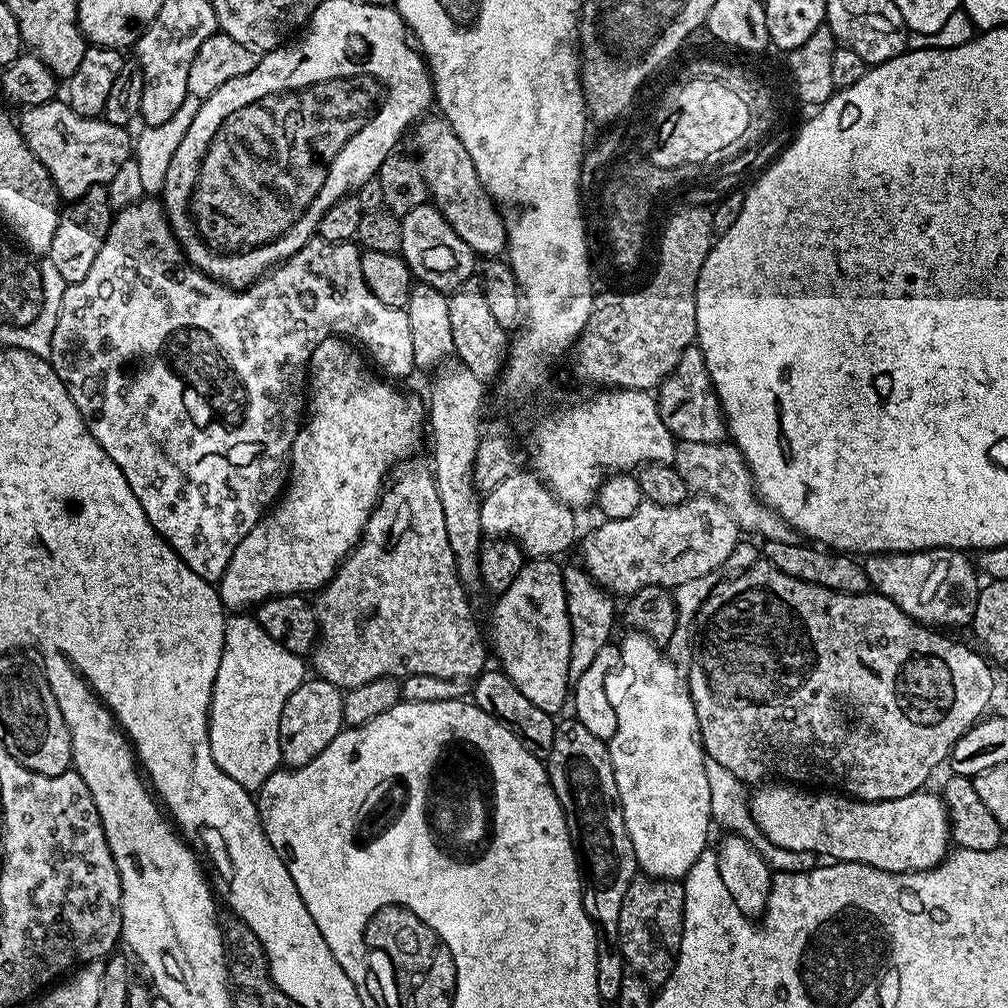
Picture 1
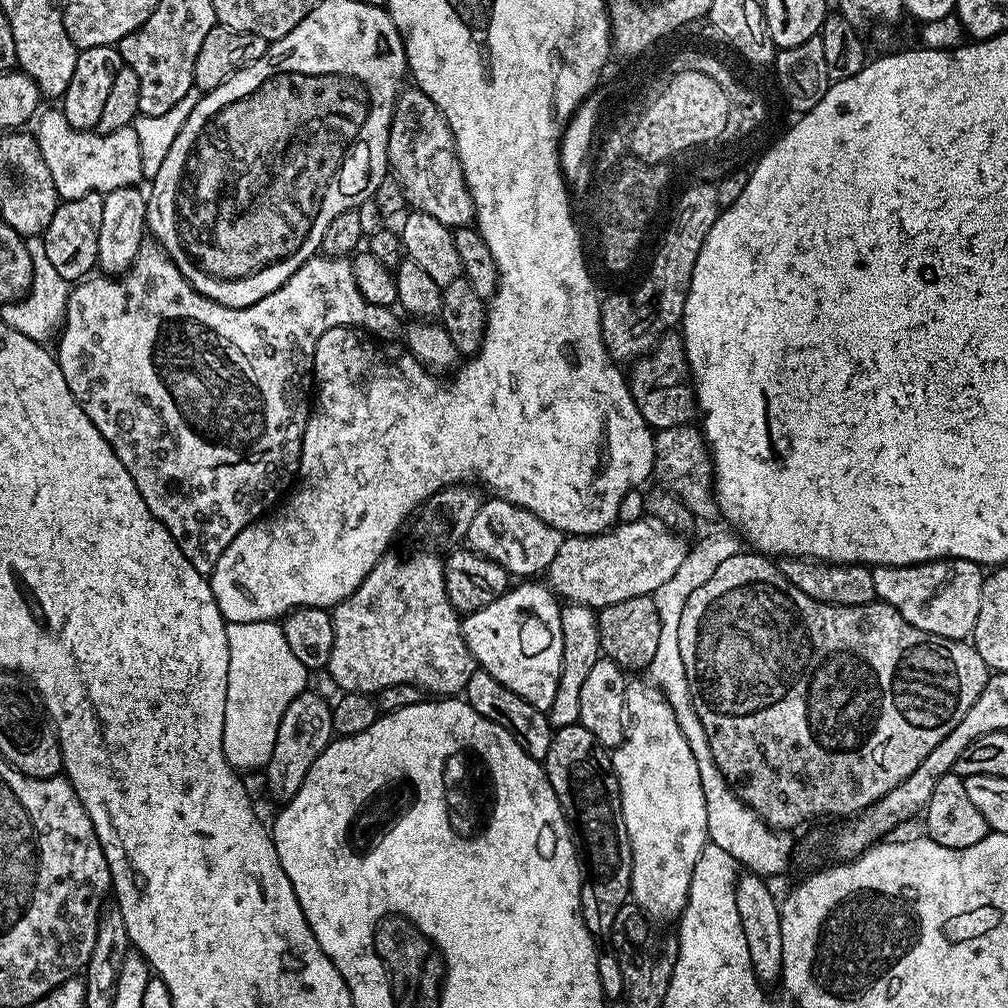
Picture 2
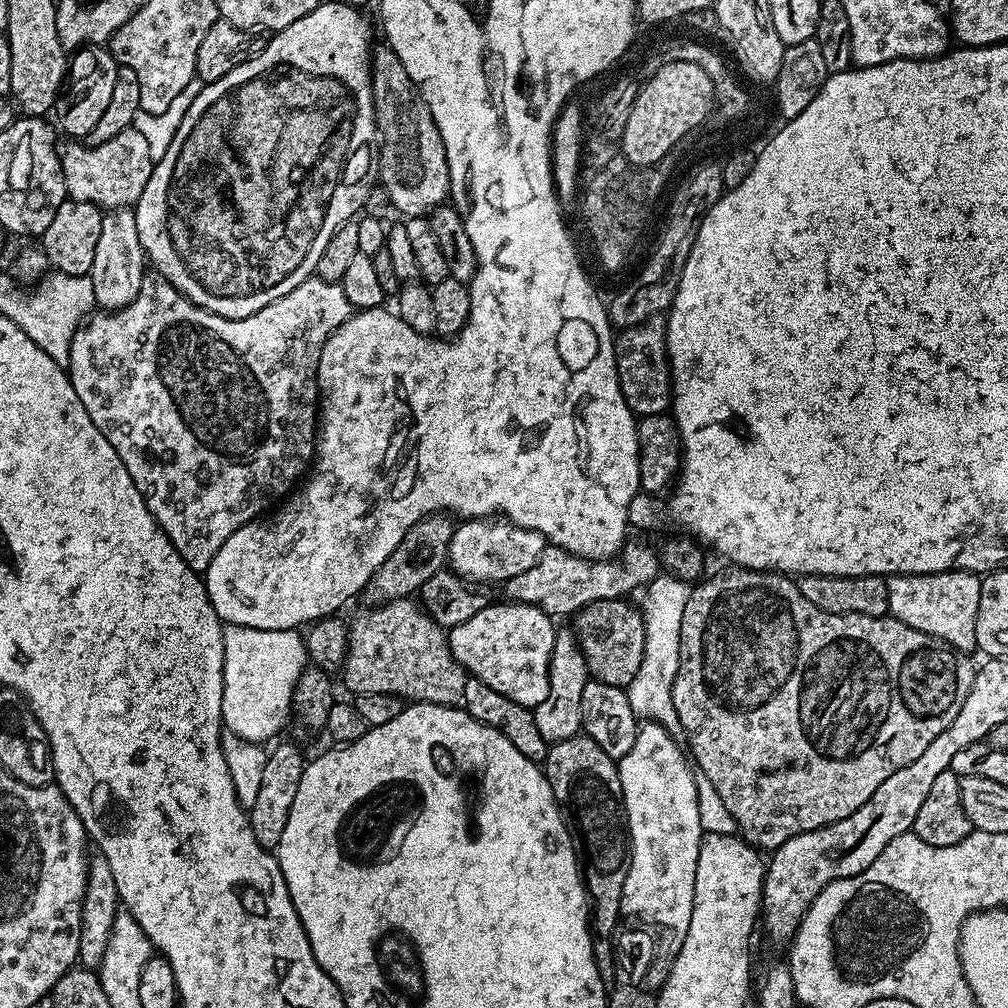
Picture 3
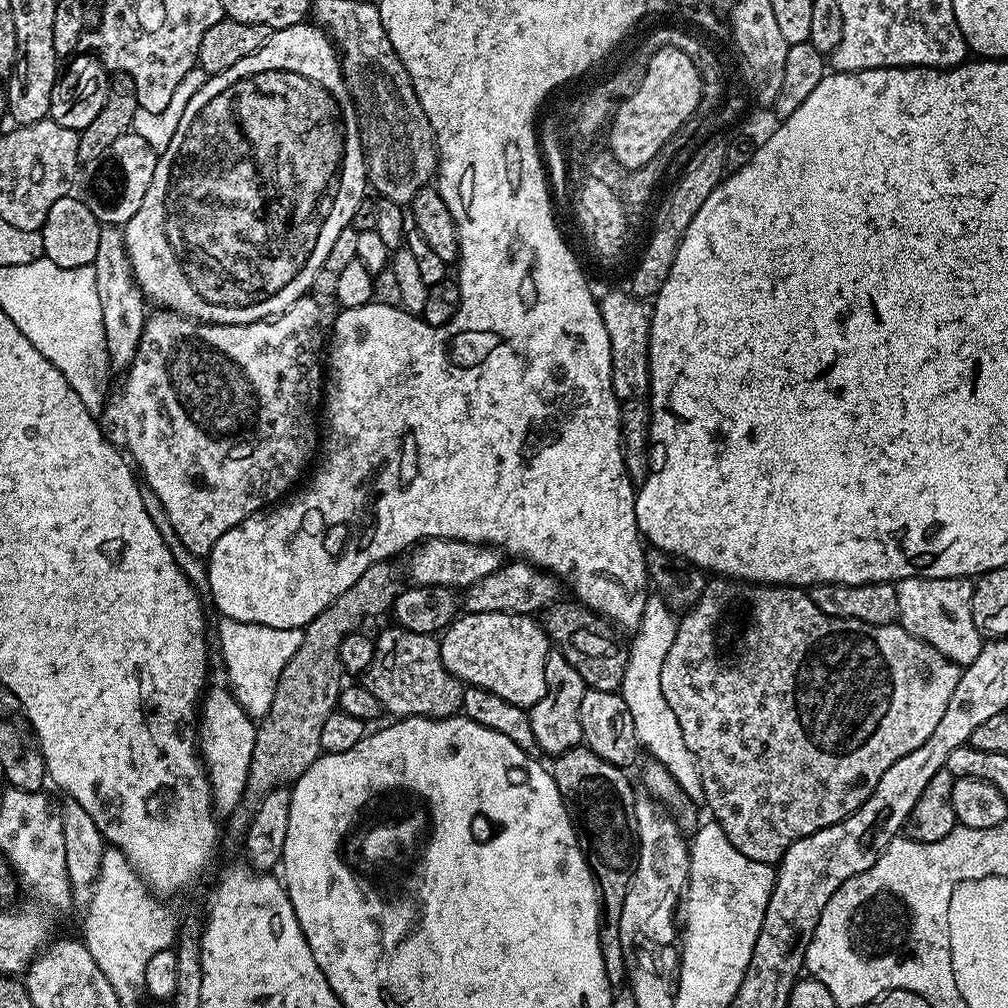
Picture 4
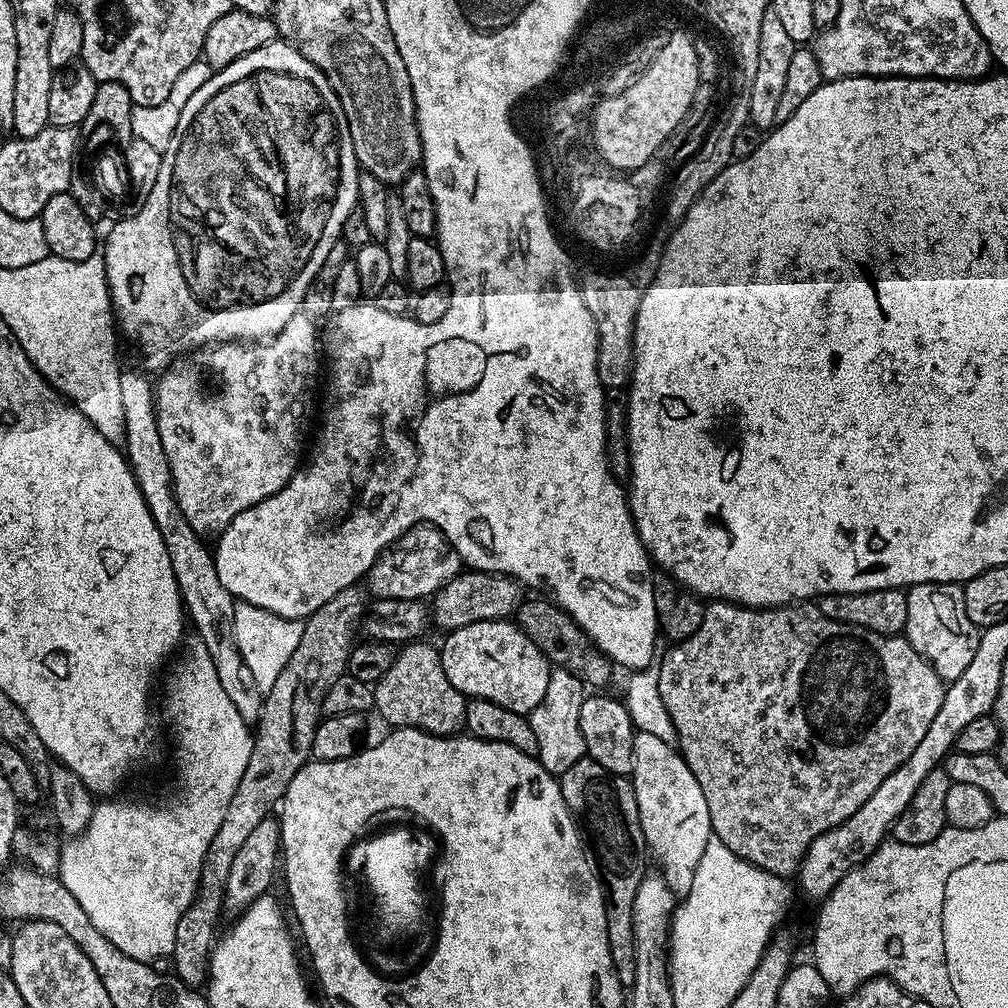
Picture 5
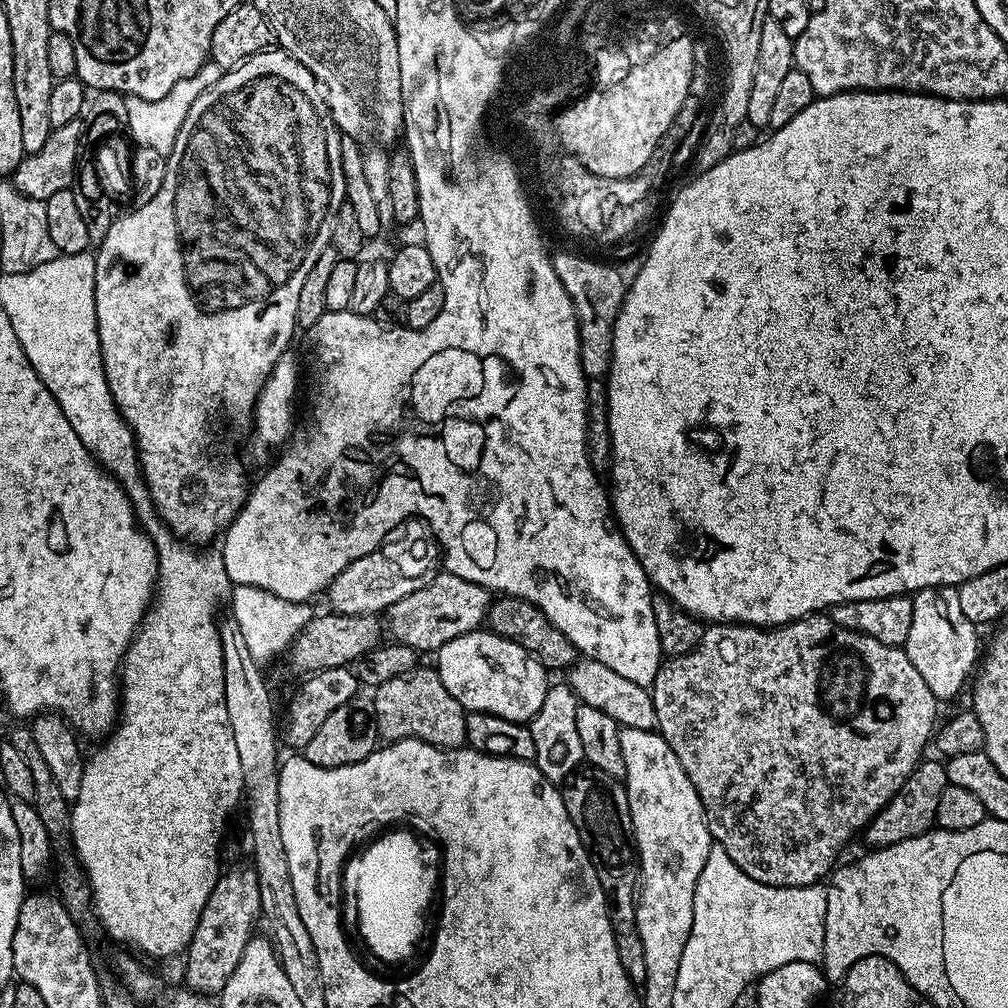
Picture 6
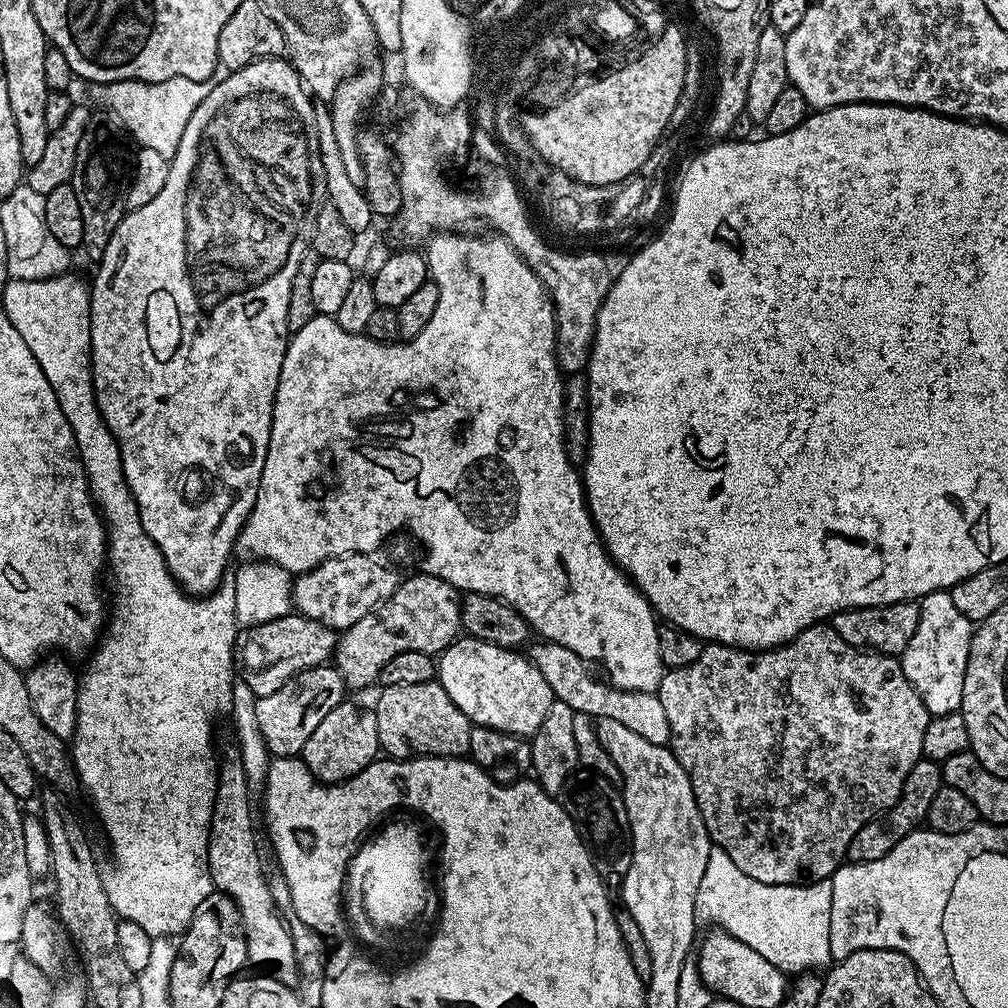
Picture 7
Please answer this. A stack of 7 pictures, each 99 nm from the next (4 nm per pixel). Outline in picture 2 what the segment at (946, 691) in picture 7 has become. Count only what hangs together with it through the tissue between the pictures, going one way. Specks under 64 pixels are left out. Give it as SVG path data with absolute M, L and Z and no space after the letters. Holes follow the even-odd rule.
M931 560L928 564L911 564L910 566L876 566L872 568L874 590L877 601L888 604L918 630L938 634L942 638L967 641L978 622L978 606L982 602L982 586L985 569L969 560Z

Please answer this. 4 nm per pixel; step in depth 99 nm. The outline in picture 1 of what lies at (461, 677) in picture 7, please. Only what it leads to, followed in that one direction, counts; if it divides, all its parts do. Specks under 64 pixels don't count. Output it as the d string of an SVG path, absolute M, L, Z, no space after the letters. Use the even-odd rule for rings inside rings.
M532 558L525 563L518 578L514 578L509 588L495 597L496 605L492 612L496 621L492 624L492 640L490 636L491 651L500 659L499 667L514 682L514 686L518 686L518 690L522 690L522 694L538 706L538 710L553 714L559 714L570 700L570 618L566 610L564 574L561 565L556 563L552 558Z

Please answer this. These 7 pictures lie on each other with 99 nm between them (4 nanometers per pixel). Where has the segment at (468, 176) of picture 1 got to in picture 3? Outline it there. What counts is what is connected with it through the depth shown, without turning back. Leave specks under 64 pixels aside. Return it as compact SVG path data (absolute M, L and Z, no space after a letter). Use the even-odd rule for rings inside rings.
M387 46L377 47L372 54L372 108L376 111L376 135L381 143L380 152L378 148L379 183L386 194L390 194L392 207L397 213L401 212L401 217L428 216L449 199L452 191L446 150L428 104L421 98L410 74L406 74L406 66L402 66L394 50Z

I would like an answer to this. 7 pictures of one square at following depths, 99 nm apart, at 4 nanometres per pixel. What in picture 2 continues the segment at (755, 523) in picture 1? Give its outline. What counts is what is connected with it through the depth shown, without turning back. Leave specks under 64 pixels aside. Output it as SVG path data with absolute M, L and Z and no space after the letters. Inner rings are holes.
M691 423L679 424L666 426L655 433L652 476L659 487L673 492L682 502L686 502L693 517L720 516L714 491L712 454L708 451L708 443L704 441L703 431L699 427Z

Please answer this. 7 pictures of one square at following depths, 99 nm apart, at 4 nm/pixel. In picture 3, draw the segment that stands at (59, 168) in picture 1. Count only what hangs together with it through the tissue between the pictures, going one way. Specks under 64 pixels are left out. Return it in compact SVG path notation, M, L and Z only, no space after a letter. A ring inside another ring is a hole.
M135 126L123 128L118 134L114 134L114 138L110 138L110 142L91 146L68 142L65 148L63 145L59 149L59 154L68 196L78 202L95 204L101 210L135 205L142 190L146 190L146 182L150 182L154 163L150 158L150 146L147 145L146 138L138 134Z

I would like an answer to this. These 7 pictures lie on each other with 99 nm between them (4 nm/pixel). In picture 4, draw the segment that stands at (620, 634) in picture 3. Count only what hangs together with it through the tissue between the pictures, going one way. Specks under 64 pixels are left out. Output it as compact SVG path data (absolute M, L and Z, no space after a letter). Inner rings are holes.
M557 602L544 609L542 627L549 641L558 646L558 650L582 674L585 685L603 692L617 691L626 674L628 665L628 648L616 641L617 629L604 617L590 611L585 604ZM544 619L544 620L543 620Z

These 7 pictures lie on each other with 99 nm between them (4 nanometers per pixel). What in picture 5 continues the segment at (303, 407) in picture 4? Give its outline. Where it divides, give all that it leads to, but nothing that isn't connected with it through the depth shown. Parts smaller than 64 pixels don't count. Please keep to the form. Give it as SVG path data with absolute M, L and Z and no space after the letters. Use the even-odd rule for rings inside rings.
M303 310L296 313L295 316L290 318L290 322L286 322L286 326L282 326L282 330L278 330L278 334L269 336L268 339L259 342L229 342L226 344L214 344L211 346L200 346L195 350L189 351L187 354L181 355L164 373L160 376L160 381L154 384L154 409L156 413L156 426L158 428L158 434L162 440L162 450L165 451L165 456L168 459L168 466L172 471L172 489L176 491L176 501L178 506L182 510L182 514L186 518L186 522L190 522L190 526L197 532L201 538L208 538L208 535L213 532L213 534L219 534L228 527L228 524L234 519L238 514L242 514L242 510L246 510L250 506L254 506L258 502L262 502L266 498L270 498L278 490L282 490L282 486L286 486L286 482L290 482L290 478L295 474L297 468L301 467L302 457L306 452L306 444L304 448L304 439L308 436L308 427L314 424L314 416L312 420L312 407L317 407L318 404L318 388L316 392L316 371L321 371L322 368L322 352L318 347L318 324L316 328L317 321L311 316L307 316Z

